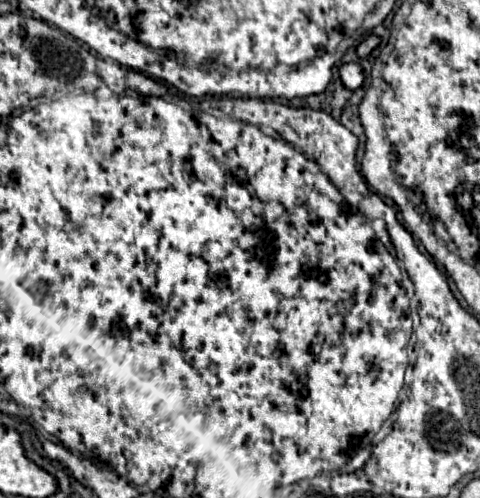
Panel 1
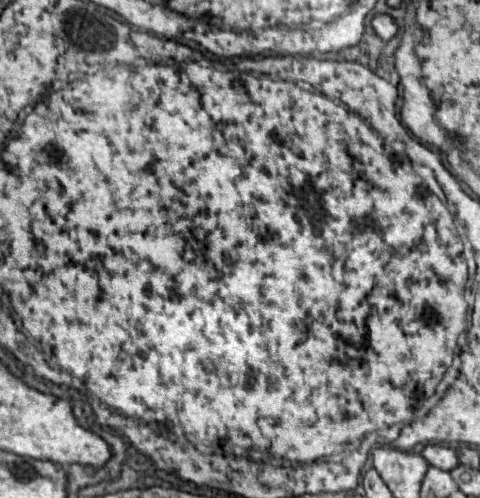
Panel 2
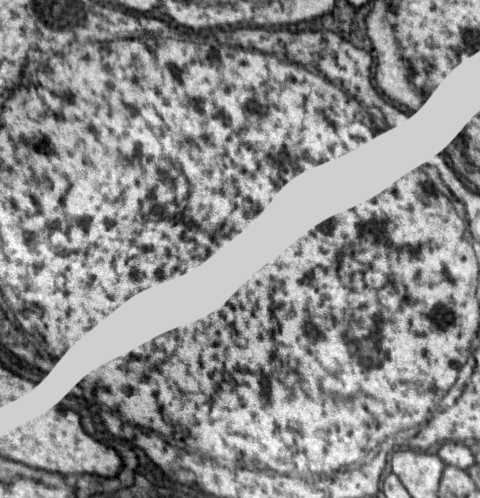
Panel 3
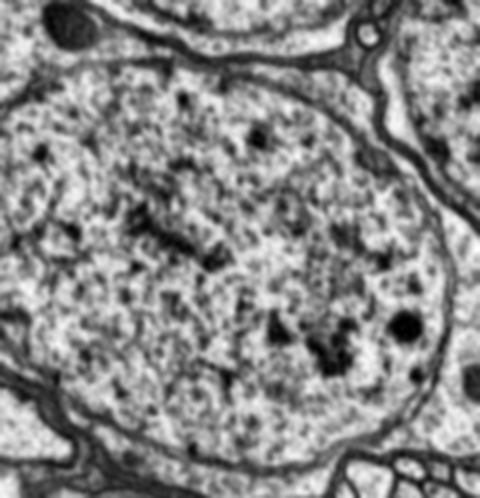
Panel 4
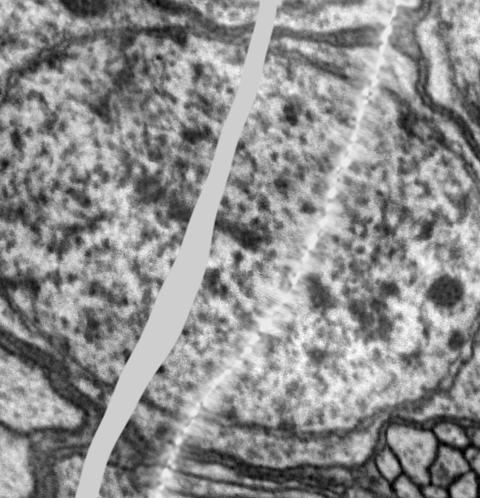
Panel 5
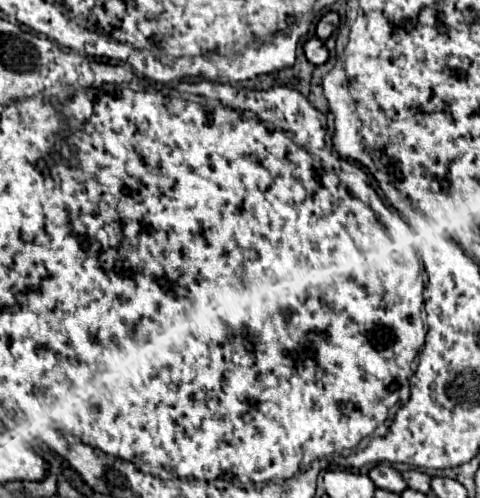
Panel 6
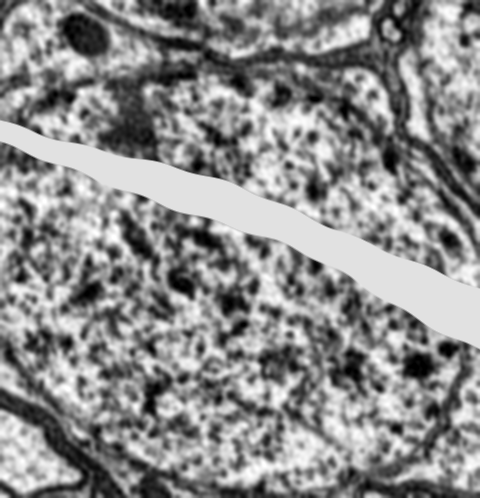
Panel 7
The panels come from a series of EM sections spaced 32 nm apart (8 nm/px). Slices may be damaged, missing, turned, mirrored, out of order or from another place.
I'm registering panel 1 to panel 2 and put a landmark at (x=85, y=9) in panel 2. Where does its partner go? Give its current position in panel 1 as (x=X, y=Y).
(x=54, y=34)

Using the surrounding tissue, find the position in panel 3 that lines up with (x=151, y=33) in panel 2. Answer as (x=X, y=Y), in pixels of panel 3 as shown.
(x=122, y=9)

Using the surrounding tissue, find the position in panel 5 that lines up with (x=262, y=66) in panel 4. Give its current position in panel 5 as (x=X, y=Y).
(x=294, y=41)

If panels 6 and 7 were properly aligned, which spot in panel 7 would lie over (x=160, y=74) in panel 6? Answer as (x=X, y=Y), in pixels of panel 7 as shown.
(x=234, y=55)

